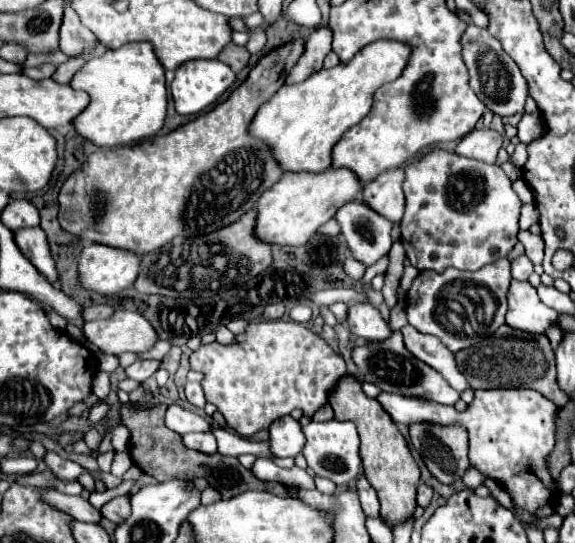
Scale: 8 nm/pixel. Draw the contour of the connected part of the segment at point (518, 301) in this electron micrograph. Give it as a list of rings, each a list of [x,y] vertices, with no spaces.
[[[511,281],[507,292],[507,325],[513,329],[541,335],[549,323],[557,321],[557,311],[547,307],[529,281]]]

